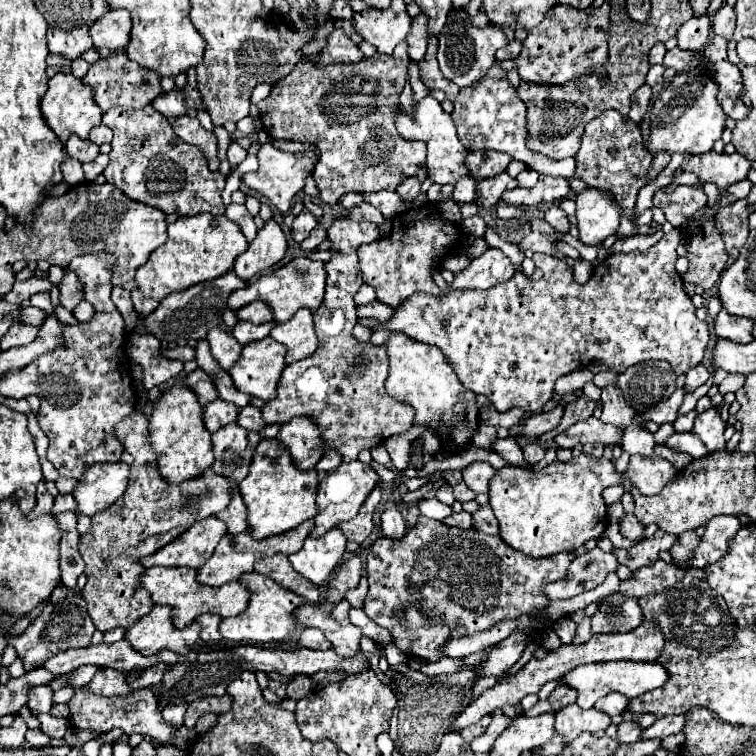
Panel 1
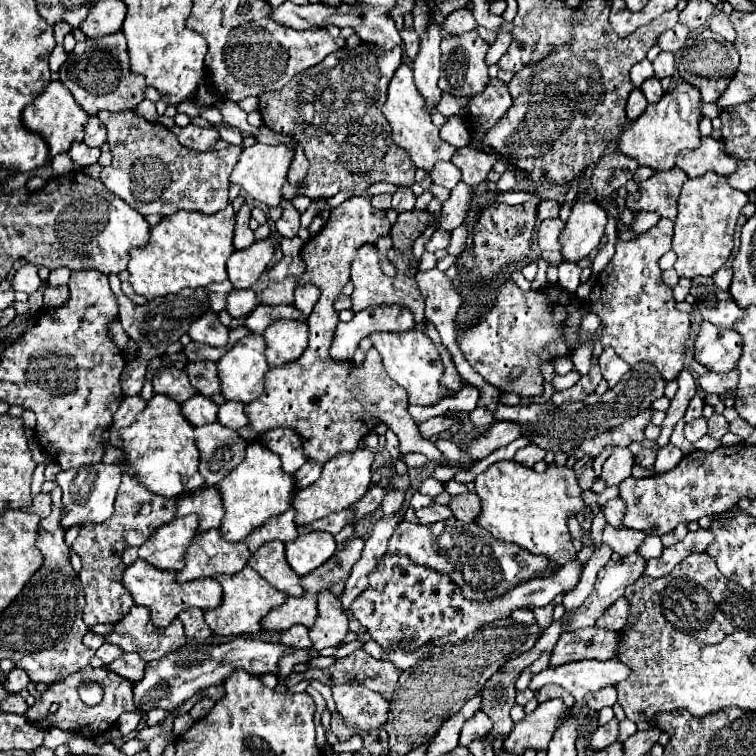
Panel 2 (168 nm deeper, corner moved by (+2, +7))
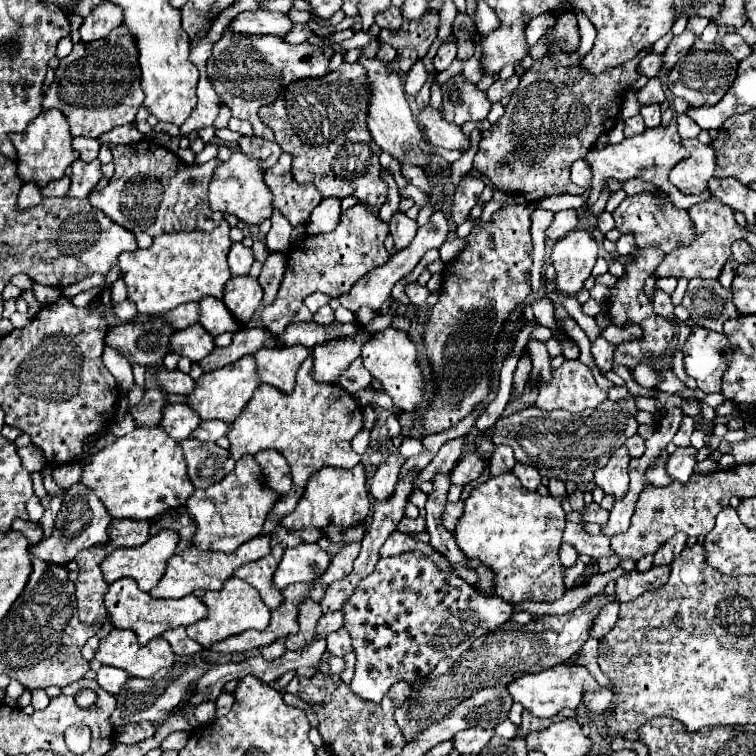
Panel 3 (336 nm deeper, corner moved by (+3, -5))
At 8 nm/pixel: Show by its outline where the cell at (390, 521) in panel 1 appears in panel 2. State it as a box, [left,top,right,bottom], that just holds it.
[381,490,405,514]

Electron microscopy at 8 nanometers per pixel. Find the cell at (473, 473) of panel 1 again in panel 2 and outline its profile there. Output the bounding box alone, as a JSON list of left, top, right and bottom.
[437,440,463,460]

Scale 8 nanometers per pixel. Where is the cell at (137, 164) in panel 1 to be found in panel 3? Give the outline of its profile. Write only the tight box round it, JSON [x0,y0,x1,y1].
[88,140,224,236]

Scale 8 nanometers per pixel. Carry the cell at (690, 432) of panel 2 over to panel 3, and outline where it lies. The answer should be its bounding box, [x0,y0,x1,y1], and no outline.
[668,446,698,482]

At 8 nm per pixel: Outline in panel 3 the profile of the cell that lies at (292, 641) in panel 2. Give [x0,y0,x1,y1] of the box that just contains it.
[262,640,286,662]

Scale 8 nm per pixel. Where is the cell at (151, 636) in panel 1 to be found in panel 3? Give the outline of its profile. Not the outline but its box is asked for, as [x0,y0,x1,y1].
[94,628,176,678]

